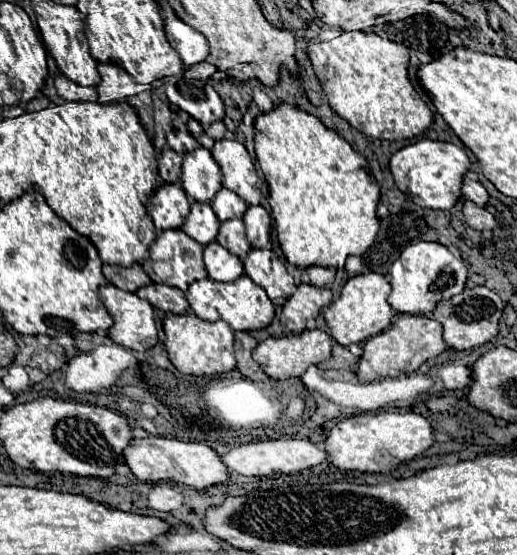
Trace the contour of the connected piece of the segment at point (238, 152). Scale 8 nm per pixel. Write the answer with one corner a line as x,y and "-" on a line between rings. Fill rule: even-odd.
224,138
214,144
212,156
222,170
222,184
236,192
249,206
259,205
261,179
246,146
238,140

